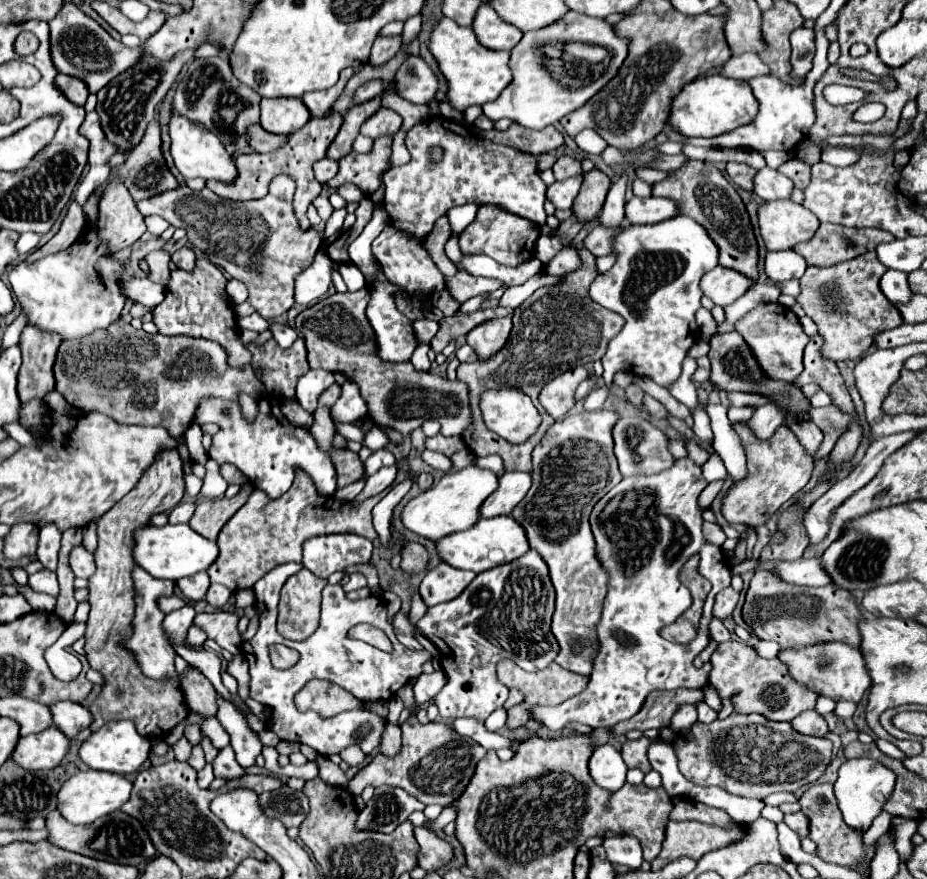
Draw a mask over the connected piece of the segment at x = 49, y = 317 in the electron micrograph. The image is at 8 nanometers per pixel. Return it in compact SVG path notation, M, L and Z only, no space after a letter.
M97 221L89 223L85 229L85 235L75 241L71 247L53 253L49 259L35 261L35 263L19 263L9 271L9 281L13 287L13 293L17 295L23 315L27 317L27 325L33 325L47 333L57 333L63 341L65 339L81 339L91 335L97 329L107 329L113 321L119 319L127 297L121 293L121 281L125 275L123 263L113 259L113 251L109 249L107 241L99 239L99 227Z

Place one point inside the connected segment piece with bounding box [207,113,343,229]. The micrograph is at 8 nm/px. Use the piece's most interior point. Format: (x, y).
(256, 170)

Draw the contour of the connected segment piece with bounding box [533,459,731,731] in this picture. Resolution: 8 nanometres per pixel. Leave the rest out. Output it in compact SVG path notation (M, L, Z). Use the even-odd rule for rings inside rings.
M677 459L673 467L661 473L635 477L633 483L627 483L627 477L621 479L621 483L595 505L591 527L597 541L597 557L611 577L603 617L597 625L601 649L583 693L557 707L533 709L535 719L547 729L561 731L567 723L585 723L593 729L613 727L633 717L655 689L703 689L709 685L711 663L695 669L693 659L711 643L709 623L713 619L713 597L729 587L731 575L723 549L703 537L703 509L697 499L707 485L699 465L691 459ZM693 551L701 555L699 571L709 579L713 589L704 603L697 637L689 645L669 643L659 631L671 625L691 605L689 589L679 583L677 575Z

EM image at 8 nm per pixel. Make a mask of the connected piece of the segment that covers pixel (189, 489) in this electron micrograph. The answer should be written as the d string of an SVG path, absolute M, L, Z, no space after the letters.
M183 475L185 479L185 493L189 497L197 497L199 495L199 489L201 489L201 479L199 477L193 477L193 475Z

